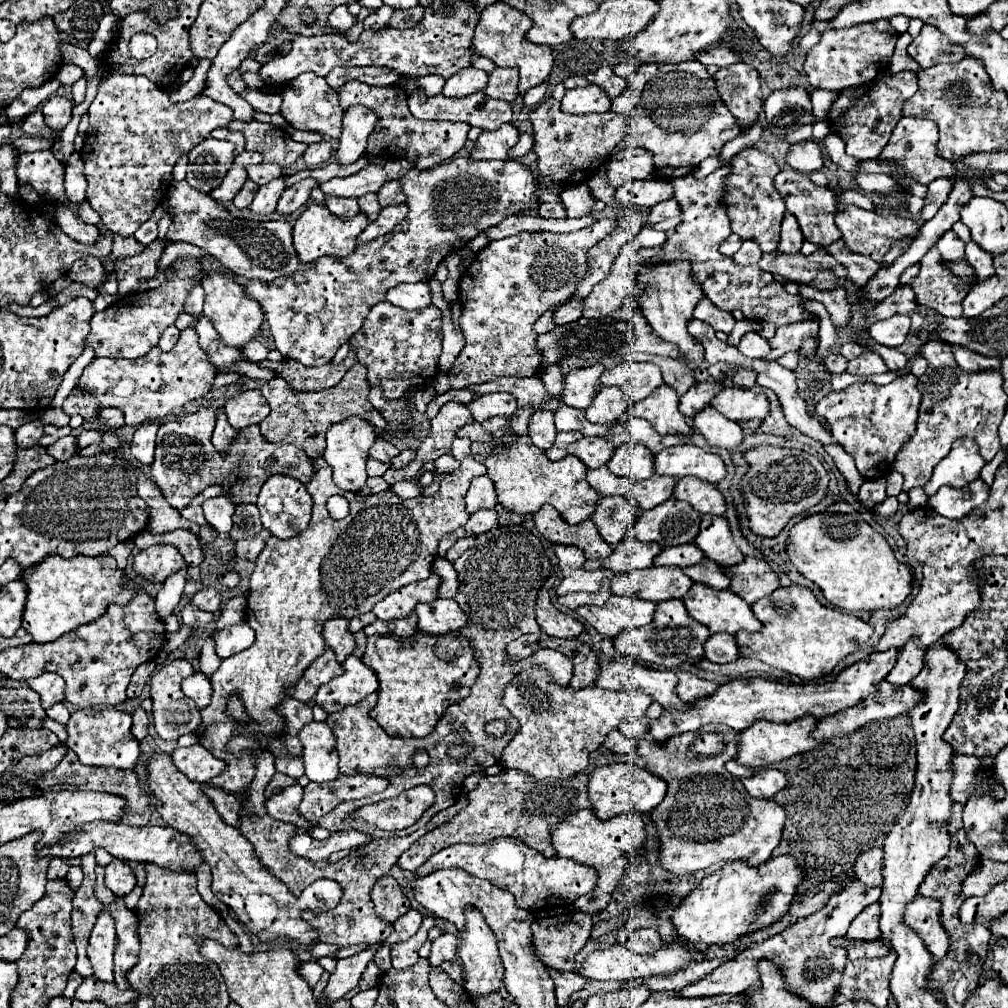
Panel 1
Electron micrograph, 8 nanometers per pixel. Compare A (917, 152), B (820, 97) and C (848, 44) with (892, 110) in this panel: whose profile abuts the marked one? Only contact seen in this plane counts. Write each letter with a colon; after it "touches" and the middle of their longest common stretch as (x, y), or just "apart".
A: touches (889, 137)
B: touches (832, 106)
C: touches (863, 83)

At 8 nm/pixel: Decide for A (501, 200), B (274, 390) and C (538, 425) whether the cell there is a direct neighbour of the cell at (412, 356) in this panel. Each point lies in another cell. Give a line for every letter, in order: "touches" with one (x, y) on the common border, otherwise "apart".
A: touches (365, 318)
B: touches (366, 370)
C: apart

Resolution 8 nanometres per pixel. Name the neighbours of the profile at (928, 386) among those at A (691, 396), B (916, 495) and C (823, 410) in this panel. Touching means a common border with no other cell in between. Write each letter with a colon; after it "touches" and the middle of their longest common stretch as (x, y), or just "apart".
A: apart
B: touches (915, 487)
C: touches (915, 422)

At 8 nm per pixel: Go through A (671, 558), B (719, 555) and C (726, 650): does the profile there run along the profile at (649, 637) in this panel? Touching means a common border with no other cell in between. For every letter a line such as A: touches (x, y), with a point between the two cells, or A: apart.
A: apart
B: apart
C: touches (703, 645)

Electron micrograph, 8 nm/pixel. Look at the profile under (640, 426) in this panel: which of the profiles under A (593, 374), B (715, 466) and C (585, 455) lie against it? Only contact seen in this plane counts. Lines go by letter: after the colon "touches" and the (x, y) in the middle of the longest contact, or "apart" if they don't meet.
A: apart
B: touches (672, 446)
C: touches (610, 441)

